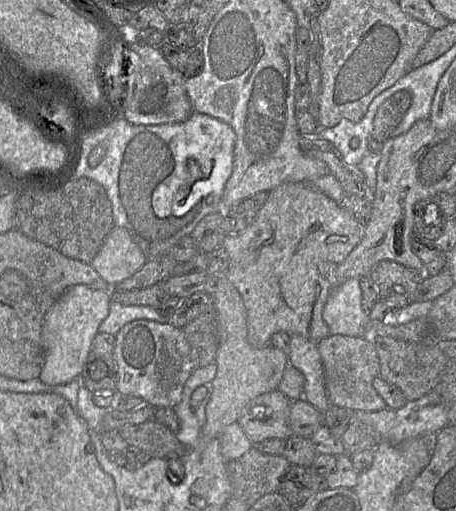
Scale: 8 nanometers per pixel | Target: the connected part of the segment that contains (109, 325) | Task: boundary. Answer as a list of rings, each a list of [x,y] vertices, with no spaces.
[[[111,301],[109,314],[101,323],[99,332],[116,336],[123,326],[132,321],[141,319],[159,323],[168,322],[168,317],[161,315],[158,310],[150,306],[123,305]]]

